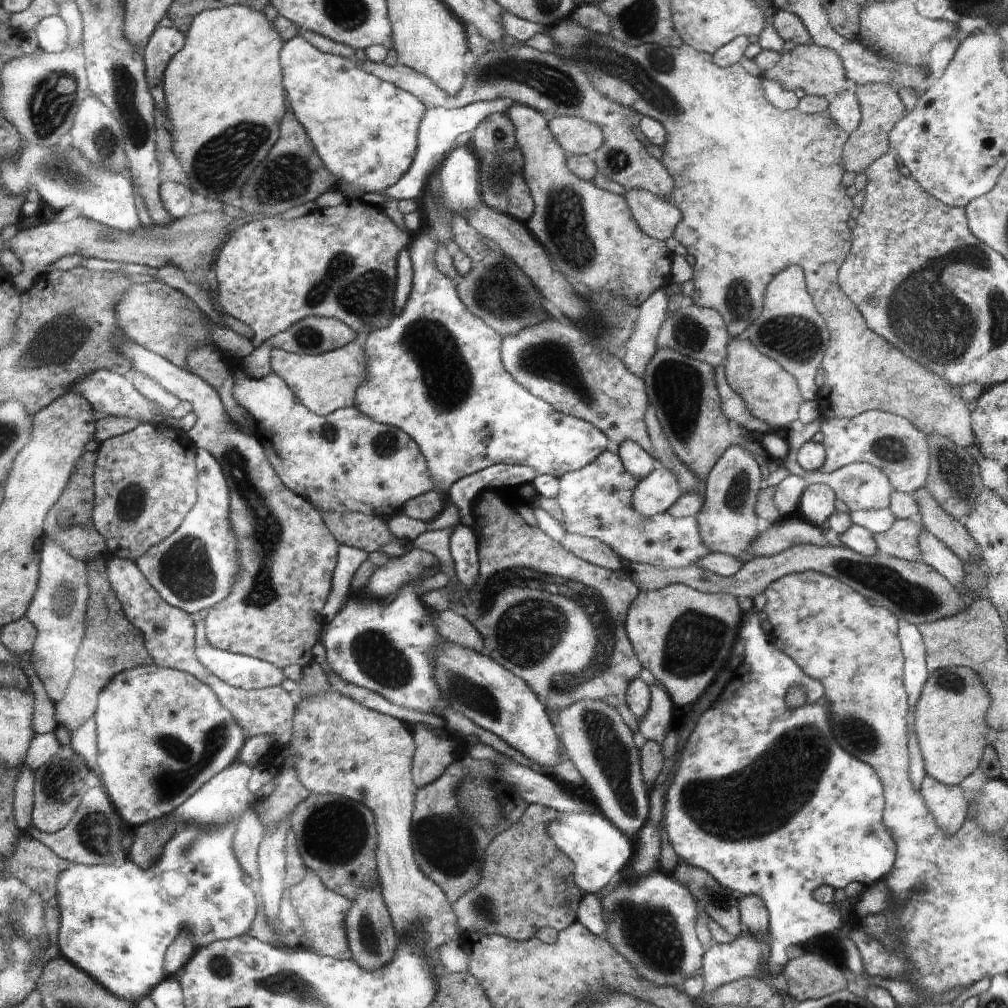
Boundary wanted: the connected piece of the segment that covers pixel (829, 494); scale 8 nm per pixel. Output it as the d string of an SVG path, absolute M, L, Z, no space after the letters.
M812 483L803 492L796 515L815 526L821 525L832 516L834 506L836 496L830 486L824 483Z

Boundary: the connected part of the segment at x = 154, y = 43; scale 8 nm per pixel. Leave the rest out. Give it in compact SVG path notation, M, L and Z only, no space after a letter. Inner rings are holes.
M176 26L158 27L145 48L145 59L149 66L149 85L152 87L154 98L158 98L158 104L164 108L166 108L164 74L176 54L185 49L187 41L188 36Z

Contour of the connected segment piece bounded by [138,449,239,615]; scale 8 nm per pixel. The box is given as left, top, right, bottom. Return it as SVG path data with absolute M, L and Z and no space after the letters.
M199 449L200 498L185 524L138 559L139 567L172 606L197 615L210 610L233 590L238 574L238 539L231 522L232 498L225 467L209 450Z

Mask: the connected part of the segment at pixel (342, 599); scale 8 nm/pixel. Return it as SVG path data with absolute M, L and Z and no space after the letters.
M339 544L336 566L334 567L334 598L330 598L330 606L326 606L326 618L332 620L342 610L342 606L348 600L348 594L352 591L352 580L362 564L367 560L368 552Z

